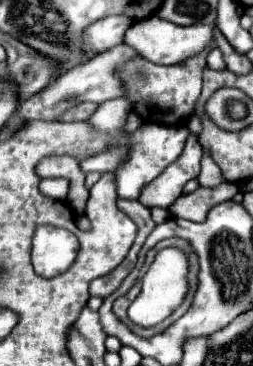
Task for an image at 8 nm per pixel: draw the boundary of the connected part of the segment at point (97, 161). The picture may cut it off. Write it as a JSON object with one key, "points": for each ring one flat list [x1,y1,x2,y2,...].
{"points":[[116,147,112,151,106,151,82,161,80,167,84,173,90,173,90,171,106,173,106,171,116,171,126,159,128,159,128,147]]}

